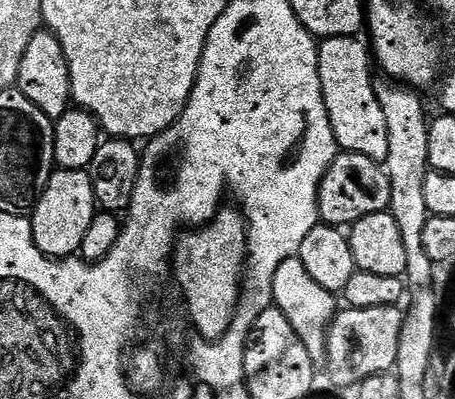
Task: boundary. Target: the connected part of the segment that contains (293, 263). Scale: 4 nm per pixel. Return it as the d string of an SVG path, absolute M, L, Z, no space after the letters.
M294 257L283 261L279 269L275 269L275 281L273 282L273 307L291 321L291 329L303 341L303 349L307 349L307 357L315 365L324 364L327 357L327 333L333 323L333 316L339 310L338 296L334 292L323 289L311 278L311 273L303 269L303 261L300 257Z

